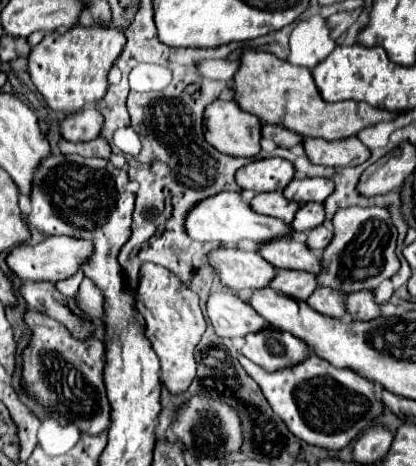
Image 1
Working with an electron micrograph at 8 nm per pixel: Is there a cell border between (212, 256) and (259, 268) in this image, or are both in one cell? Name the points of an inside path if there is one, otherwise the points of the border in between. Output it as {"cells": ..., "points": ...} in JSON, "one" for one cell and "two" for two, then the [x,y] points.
{"cells":"one","points":[[236,267]]}

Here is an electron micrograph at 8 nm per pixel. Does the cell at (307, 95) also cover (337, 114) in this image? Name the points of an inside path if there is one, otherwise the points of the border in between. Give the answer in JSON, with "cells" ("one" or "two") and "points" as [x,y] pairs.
{"cells":"one","points":[[315,116]]}

